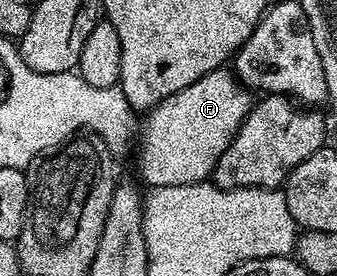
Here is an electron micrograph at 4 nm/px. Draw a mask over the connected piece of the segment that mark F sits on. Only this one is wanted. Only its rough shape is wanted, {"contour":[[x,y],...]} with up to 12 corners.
{"contour":[[225,67],[145,113],[141,183],[200,184],[251,93]]}

